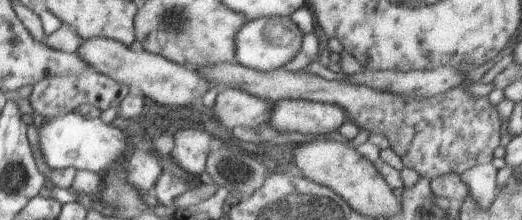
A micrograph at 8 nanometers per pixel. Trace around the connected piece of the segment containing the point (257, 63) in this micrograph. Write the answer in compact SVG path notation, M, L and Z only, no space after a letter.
M290 16L249 20L237 32L234 59L240 66L260 72L279 69L298 54L304 35L298 24L292 22Z

